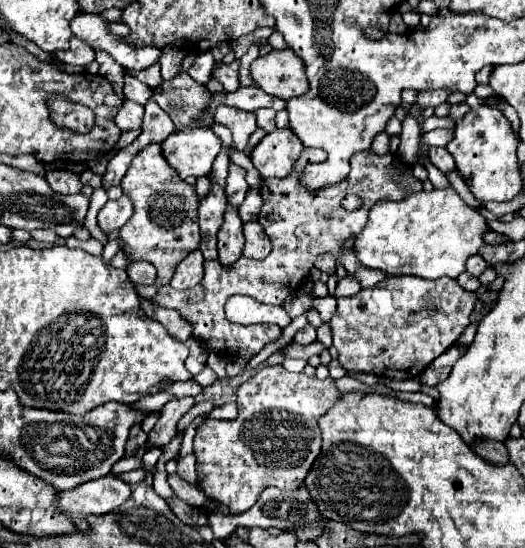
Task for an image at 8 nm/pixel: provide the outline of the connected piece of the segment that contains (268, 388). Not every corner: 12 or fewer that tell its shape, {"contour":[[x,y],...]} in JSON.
{"contour":[[282,364],[238,388],[206,418],[202,492],[242,514],[298,488],[320,454],[332,378]]}

